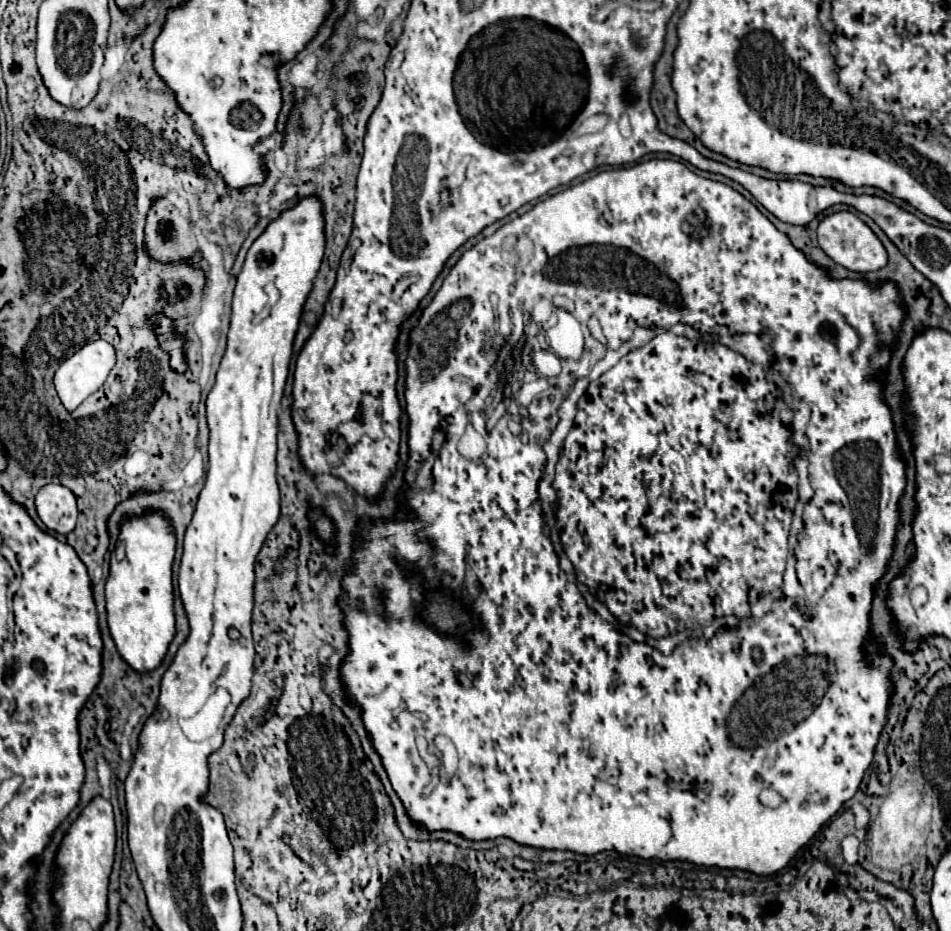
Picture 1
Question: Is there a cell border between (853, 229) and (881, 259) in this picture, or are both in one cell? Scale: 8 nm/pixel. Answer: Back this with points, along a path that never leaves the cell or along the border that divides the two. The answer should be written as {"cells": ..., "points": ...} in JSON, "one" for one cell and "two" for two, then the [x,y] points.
{"cells":"one","points":[[881,257]]}

